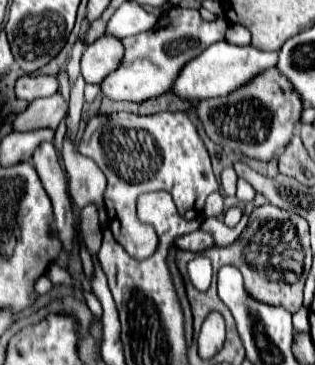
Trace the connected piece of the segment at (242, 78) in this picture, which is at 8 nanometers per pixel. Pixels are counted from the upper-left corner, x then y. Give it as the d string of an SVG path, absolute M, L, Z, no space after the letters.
M217 41L215 45L209 45L209 49L205 49L199 57L195 57L195 59L187 61L187 65L183 65L171 91L181 99L191 99L191 101L195 101L195 99L199 101L205 97L223 97L223 95L235 91L237 87L245 85L249 79L253 79L261 71L275 67L275 63L277 63L277 53L259 51L251 45L237 47L227 41Z

